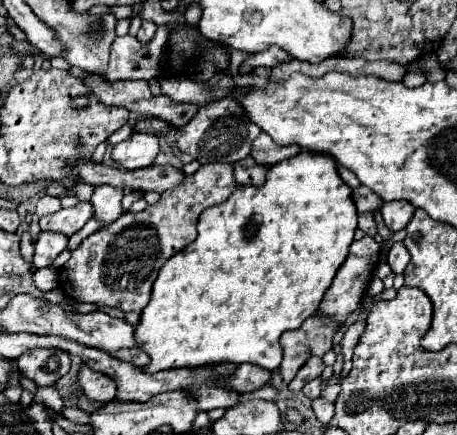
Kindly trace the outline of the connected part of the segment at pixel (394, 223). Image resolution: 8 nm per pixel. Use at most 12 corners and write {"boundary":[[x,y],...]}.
{"boundary":[[385,201],[383,221],[391,231],[407,227],[415,207],[407,201]]}

